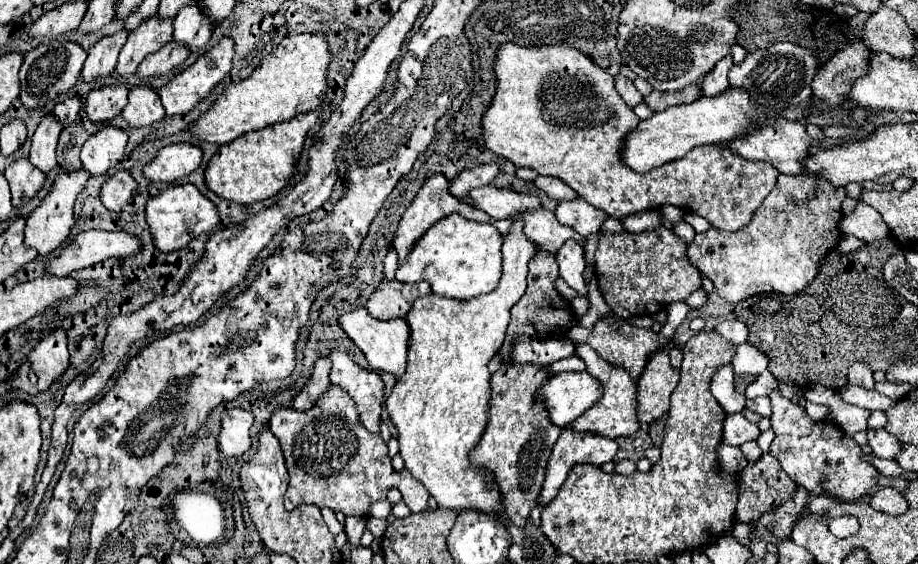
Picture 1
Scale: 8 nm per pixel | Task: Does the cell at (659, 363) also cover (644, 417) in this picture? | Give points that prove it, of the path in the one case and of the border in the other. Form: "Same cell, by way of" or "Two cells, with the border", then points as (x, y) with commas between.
Same cell, by way of (660, 377), (647, 397), (642, 415)

